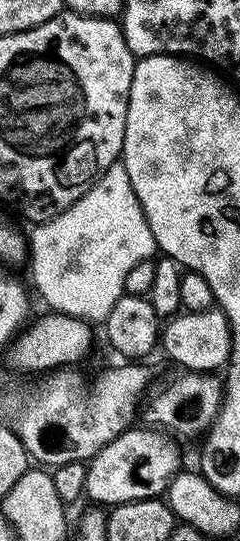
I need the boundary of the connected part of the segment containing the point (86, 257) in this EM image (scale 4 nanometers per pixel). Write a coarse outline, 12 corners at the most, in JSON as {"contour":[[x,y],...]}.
{"contour":[[120,163],[28,233],[45,308],[105,322],[156,253]]}

